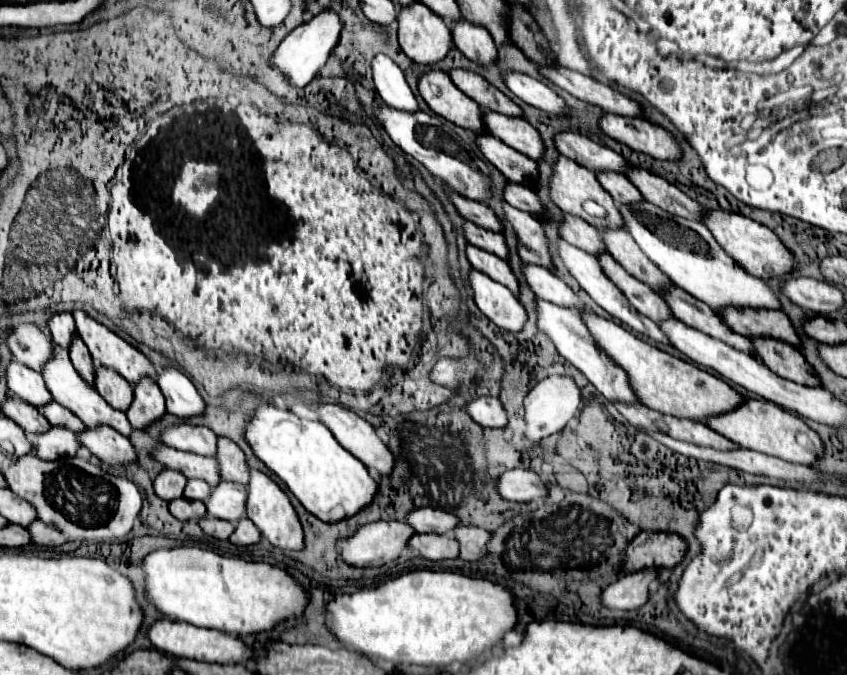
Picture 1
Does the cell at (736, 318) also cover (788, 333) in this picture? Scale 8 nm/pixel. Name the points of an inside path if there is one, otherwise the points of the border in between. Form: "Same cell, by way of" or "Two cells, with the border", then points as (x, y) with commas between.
Same cell, by way of (762, 319)

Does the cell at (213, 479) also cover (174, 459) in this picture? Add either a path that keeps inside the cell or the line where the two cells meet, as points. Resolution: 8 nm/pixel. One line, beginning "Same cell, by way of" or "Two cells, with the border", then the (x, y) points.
Same cell, by way of (194, 463)

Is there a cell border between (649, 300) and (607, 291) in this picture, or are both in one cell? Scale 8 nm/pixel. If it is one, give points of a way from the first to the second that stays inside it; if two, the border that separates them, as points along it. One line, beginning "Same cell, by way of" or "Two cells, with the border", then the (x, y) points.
Two cells, with the border (598, 256), (603, 272), (621, 289), (621, 292), (630, 300), (630, 303), (642, 315), (649, 317), (658, 324)

